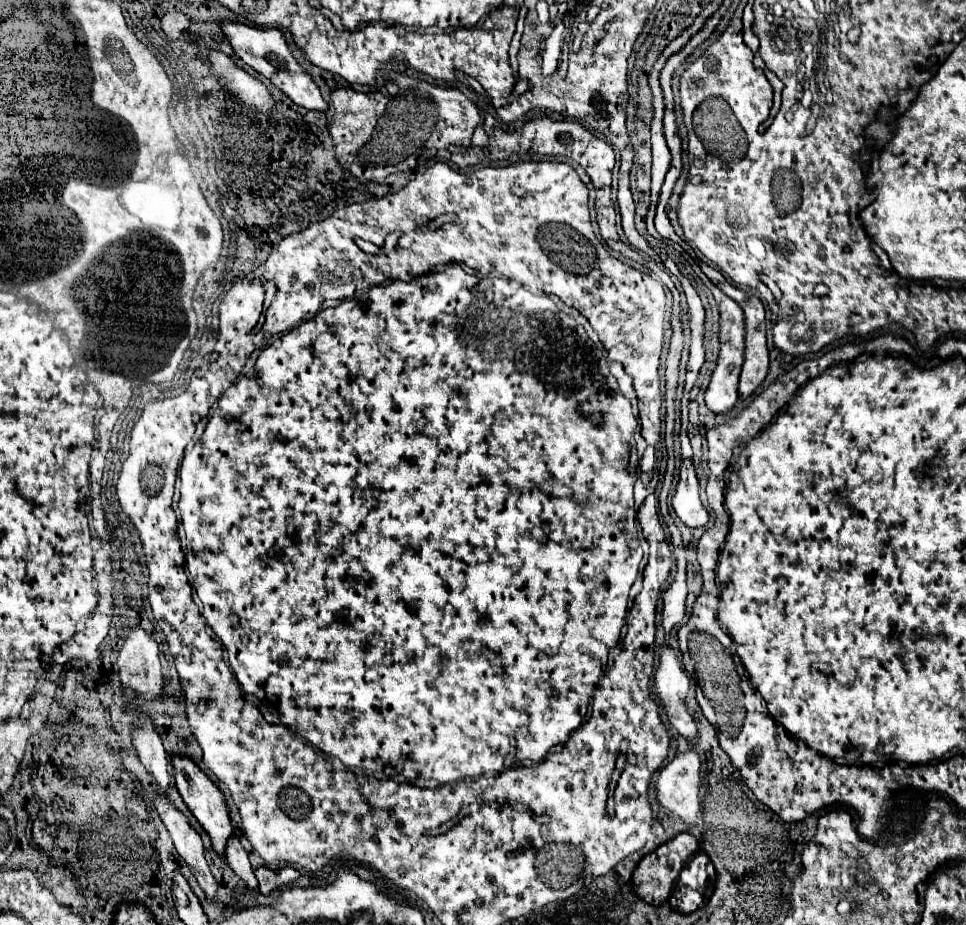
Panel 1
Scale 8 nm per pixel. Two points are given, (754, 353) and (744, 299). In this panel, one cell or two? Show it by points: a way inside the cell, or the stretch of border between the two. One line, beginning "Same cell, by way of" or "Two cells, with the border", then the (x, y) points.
Same cell, by way of (750, 325)

